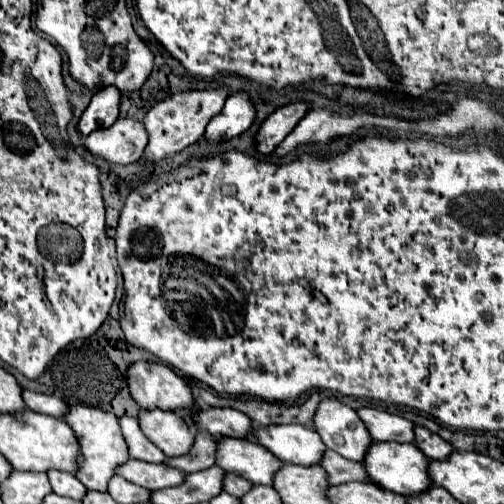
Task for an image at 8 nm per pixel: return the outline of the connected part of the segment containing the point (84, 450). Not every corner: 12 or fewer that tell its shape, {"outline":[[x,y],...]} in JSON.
{"outline":[[75,404],[63,420],[75,432],[87,490],[105,492],[129,458],[117,416]]}

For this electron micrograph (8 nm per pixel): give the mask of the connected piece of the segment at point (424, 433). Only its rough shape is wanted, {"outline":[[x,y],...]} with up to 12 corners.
{"outline":[[415,426],[413,444],[429,460],[443,460],[453,452],[449,442]]}

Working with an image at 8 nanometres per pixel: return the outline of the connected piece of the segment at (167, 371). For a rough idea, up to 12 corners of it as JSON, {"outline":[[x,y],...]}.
{"outline":[[133,362],[127,384],[143,410],[193,406],[189,384],[165,364]]}

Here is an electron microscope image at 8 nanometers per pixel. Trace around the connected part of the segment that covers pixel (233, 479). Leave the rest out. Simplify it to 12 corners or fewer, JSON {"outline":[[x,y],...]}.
{"outline":[[237,474],[223,476],[223,490],[241,498],[251,482]]}

